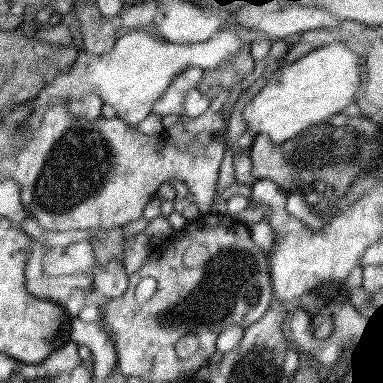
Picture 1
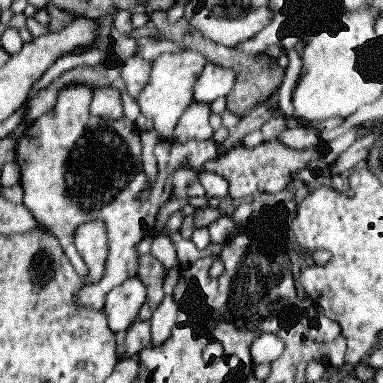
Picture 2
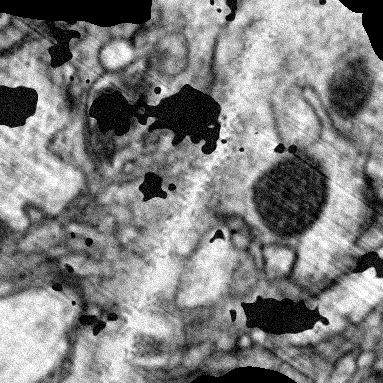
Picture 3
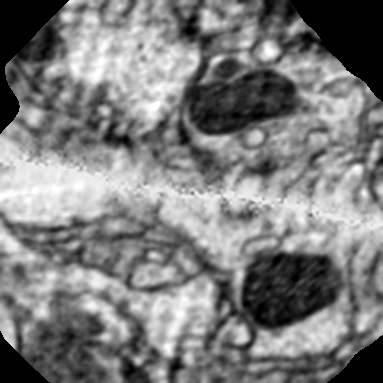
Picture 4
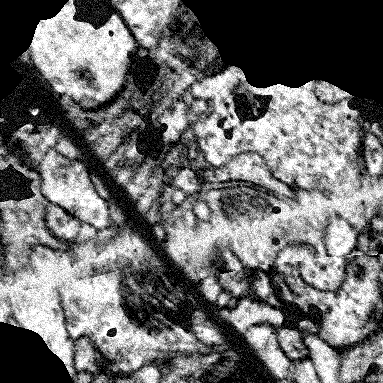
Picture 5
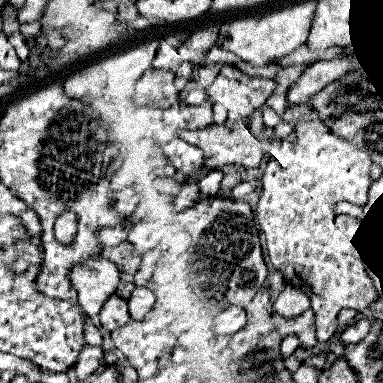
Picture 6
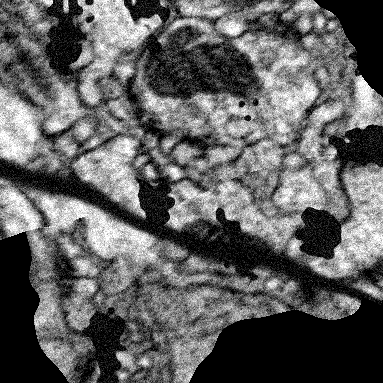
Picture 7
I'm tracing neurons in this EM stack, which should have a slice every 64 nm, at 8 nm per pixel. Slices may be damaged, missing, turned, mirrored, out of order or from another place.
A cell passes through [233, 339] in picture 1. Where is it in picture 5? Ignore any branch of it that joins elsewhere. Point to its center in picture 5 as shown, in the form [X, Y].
[341, 239]

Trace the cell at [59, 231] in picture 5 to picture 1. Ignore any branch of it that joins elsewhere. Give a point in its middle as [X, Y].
[99, 33]

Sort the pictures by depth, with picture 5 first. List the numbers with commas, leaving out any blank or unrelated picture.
5, 3, 2, 6, 4, 7, 1

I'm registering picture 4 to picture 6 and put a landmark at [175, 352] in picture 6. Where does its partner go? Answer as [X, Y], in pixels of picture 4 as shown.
[330, 83]

